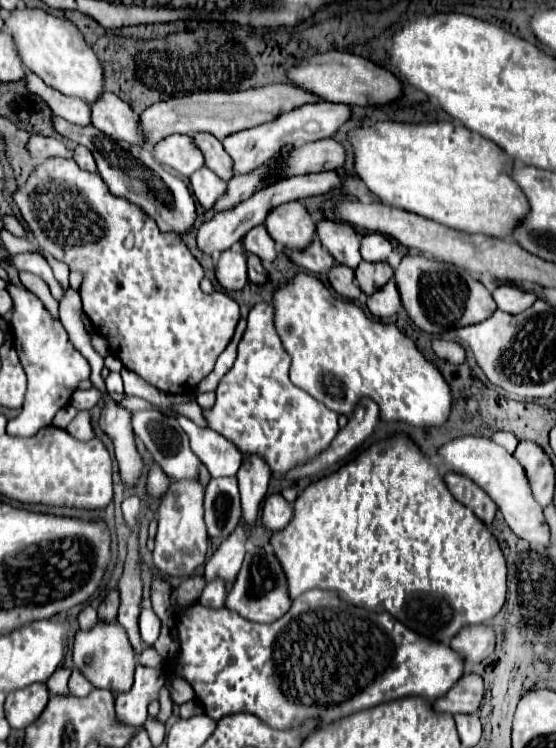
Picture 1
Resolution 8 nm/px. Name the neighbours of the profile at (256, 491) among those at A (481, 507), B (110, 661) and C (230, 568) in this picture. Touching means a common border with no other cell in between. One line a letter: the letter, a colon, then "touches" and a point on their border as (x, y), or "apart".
A: apart
B: apart
C: touches (244, 526)

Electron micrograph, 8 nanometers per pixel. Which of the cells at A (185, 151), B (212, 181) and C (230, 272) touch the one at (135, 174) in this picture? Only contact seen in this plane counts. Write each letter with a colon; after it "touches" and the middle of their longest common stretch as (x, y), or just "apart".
A: touches (165, 167)
B: touches (191, 191)
C: apart

